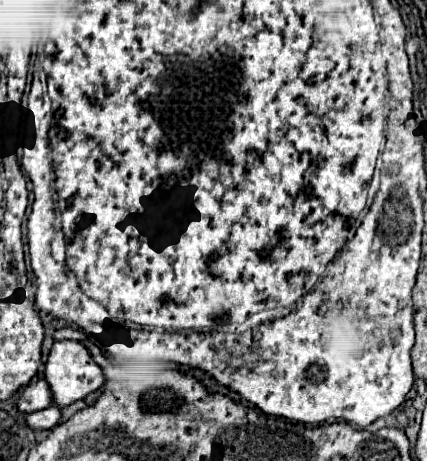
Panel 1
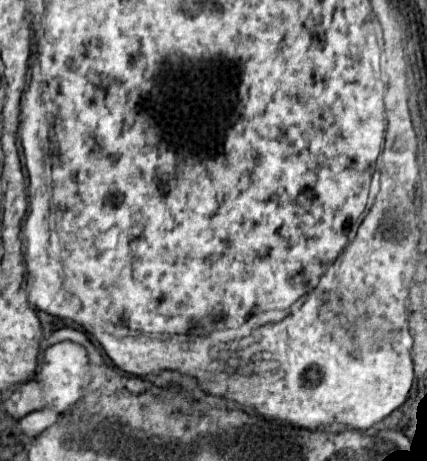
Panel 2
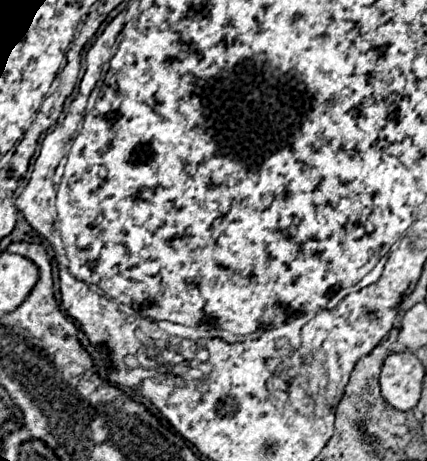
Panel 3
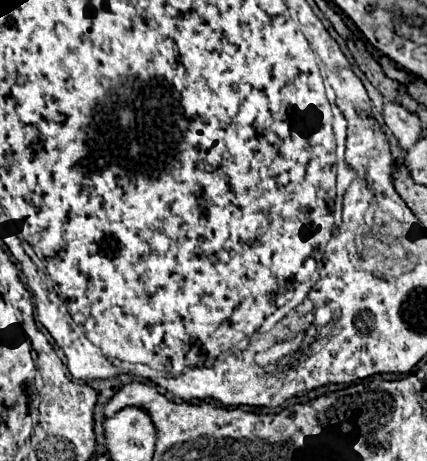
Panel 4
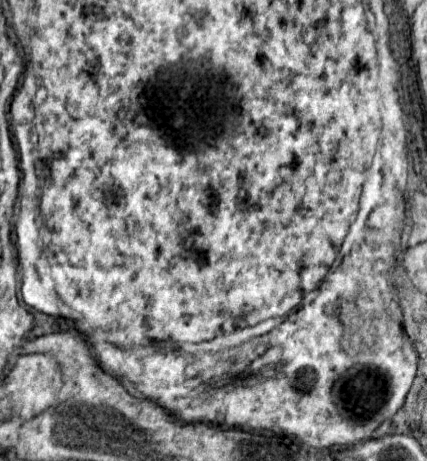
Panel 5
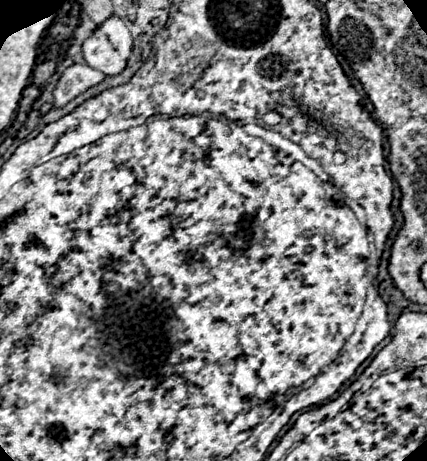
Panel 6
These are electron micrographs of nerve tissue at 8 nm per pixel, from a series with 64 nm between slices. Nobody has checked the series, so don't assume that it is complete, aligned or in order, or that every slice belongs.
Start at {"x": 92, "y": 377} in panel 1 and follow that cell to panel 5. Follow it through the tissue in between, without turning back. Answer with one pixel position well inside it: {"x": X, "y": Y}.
{"x": 34, "y": 385}

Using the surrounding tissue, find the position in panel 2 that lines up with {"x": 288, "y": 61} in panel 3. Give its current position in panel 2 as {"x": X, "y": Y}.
{"x": 197, "y": 46}

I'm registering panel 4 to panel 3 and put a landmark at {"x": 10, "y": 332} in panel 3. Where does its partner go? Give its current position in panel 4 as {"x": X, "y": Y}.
{"x": 181, "y": 455}

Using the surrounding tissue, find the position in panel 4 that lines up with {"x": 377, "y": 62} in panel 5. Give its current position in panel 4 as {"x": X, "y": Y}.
{"x": 285, "y": 7}

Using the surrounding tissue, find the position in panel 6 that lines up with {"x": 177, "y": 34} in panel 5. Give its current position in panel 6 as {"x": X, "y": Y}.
{"x": 86, "y": 385}

